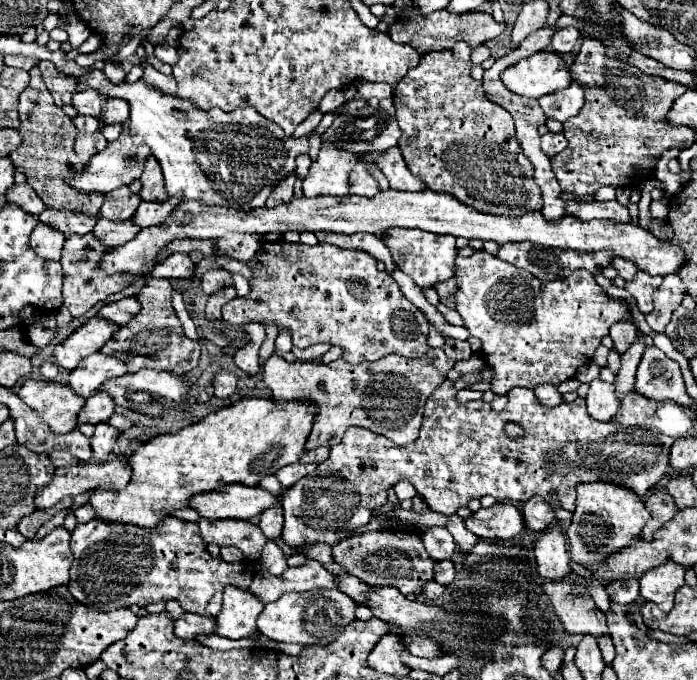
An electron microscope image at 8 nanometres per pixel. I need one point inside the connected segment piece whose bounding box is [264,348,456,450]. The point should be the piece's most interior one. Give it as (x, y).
(387, 396)

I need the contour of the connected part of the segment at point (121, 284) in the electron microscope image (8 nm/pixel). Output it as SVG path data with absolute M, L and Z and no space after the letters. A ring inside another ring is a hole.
M84 234L84 236L70 236L64 242L62 248L62 266L66 272L64 278L64 306L70 310L70 314L74 318L80 318L82 314L86 314L90 308L94 308L98 302L104 302L110 294L122 292L126 286L136 284L138 276L104 276L104 272L100 272L100 256L104 256L104 252L112 252L112 248L100 244L100 240L96 240L96 236Z

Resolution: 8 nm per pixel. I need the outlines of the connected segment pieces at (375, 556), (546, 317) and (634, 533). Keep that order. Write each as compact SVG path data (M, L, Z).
M380 530L356 534L340 540L332 546L332 558L348 574L356 576L368 586L394 586L406 594L420 594L422 586L434 578L434 560L424 550L424 544L416 532Z
M482 252L470 258L458 254L454 276L458 280L456 290L456 312L462 316L462 326L468 332L482 340L482 354L488 366L492 368L492 392L494 394L508 394L512 388L530 388L534 390L540 384L558 386L564 380L574 378L576 370L590 362L600 340L608 334L608 328L630 316L630 306L624 300L608 298L602 288L594 282L590 272L576 270L572 276L564 280L538 280L528 272L498 260L496 256Z
M612 482L578 484L576 494L578 494L576 512L568 528L568 542L570 542L572 560L582 566L600 564L608 554L620 552L622 548L630 546L642 532L644 524L650 520L650 512L646 510L642 498L636 496L634 492L628 492L628 488L620 488Z

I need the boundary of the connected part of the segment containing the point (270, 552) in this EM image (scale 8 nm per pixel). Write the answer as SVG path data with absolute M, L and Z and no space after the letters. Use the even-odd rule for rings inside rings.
M267 540L261 558L266 568L265 570L272 575L281 575L288 568L287 558L273 540Z

